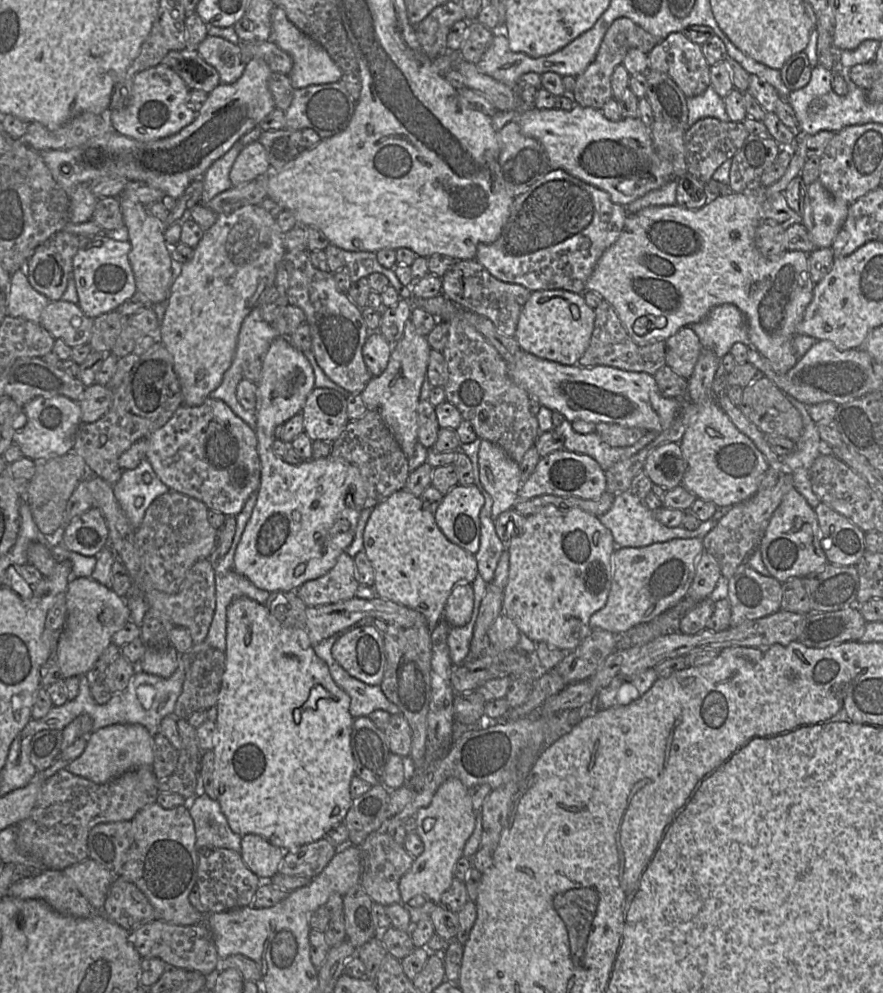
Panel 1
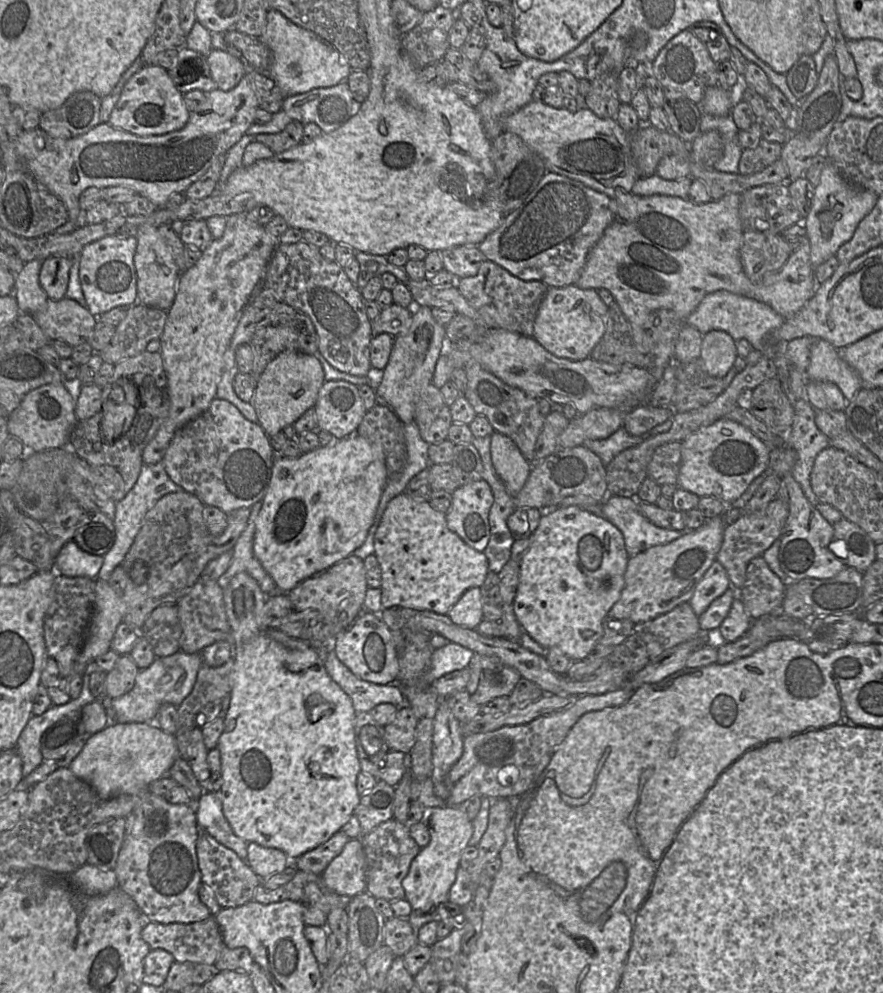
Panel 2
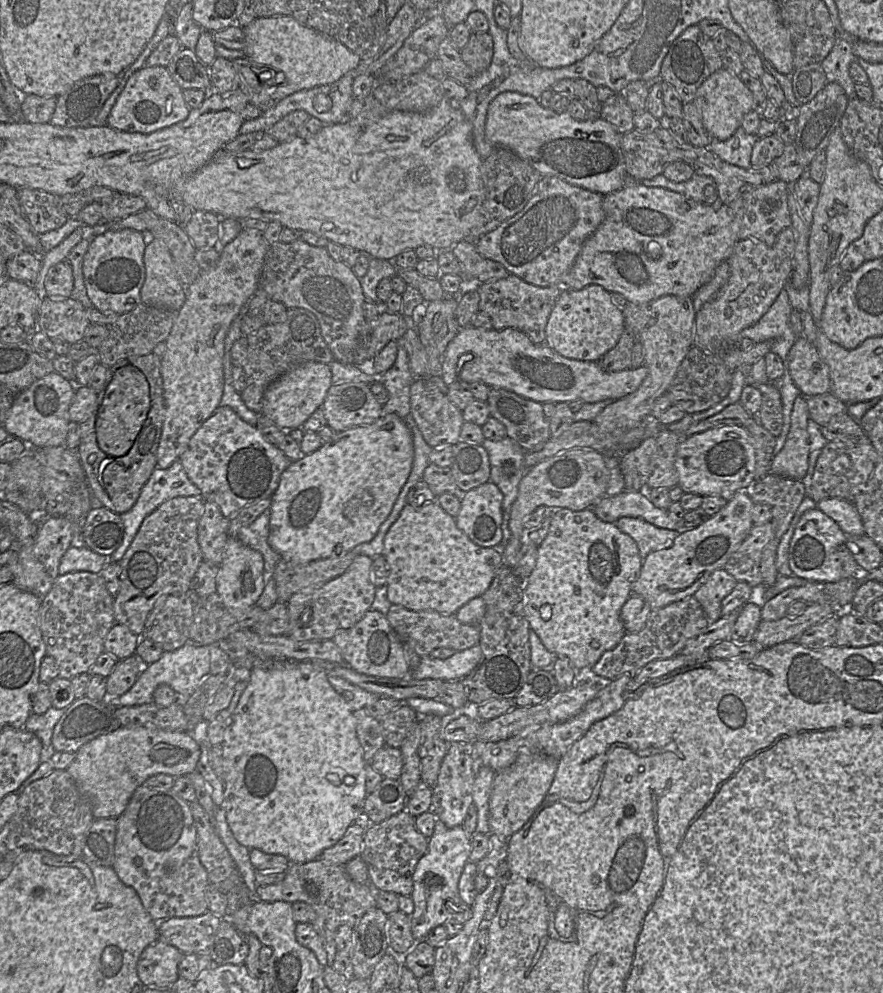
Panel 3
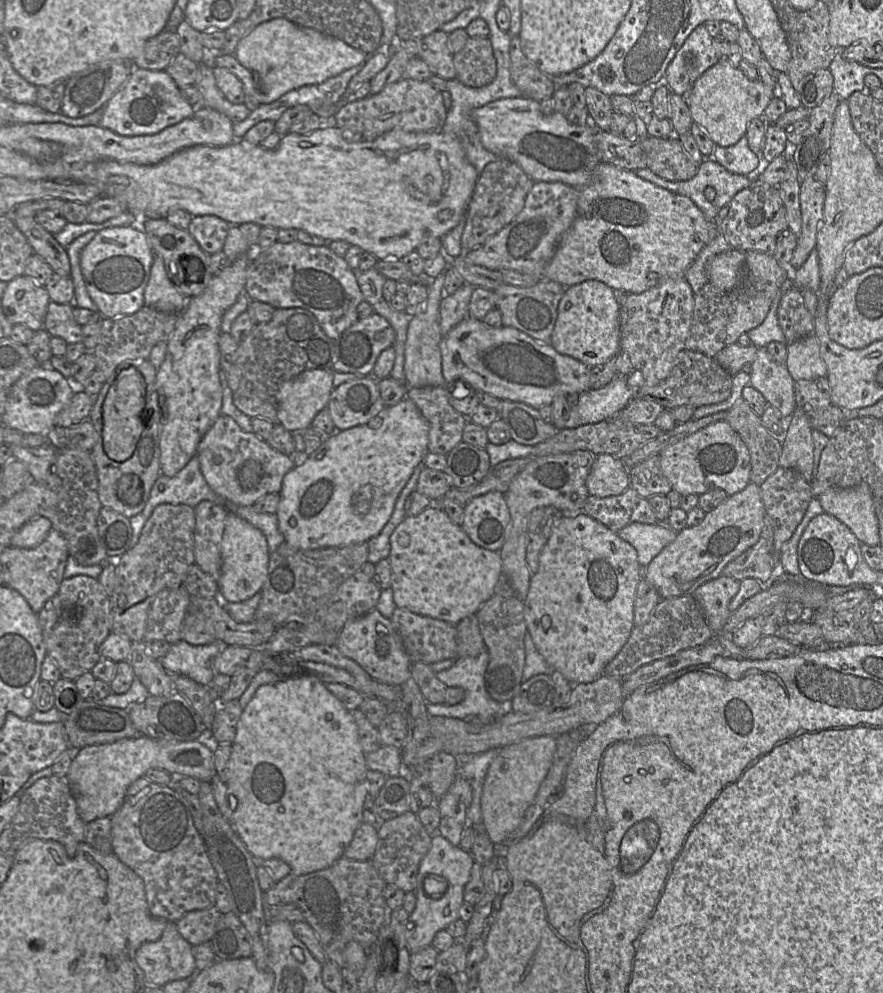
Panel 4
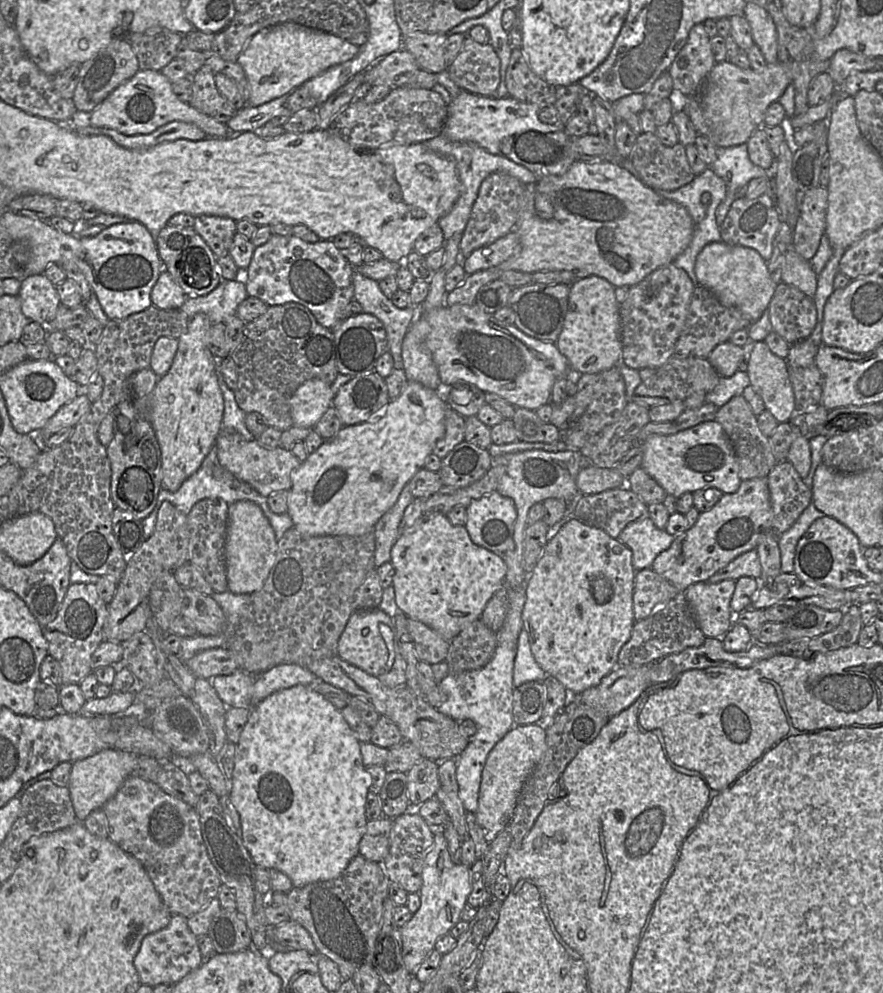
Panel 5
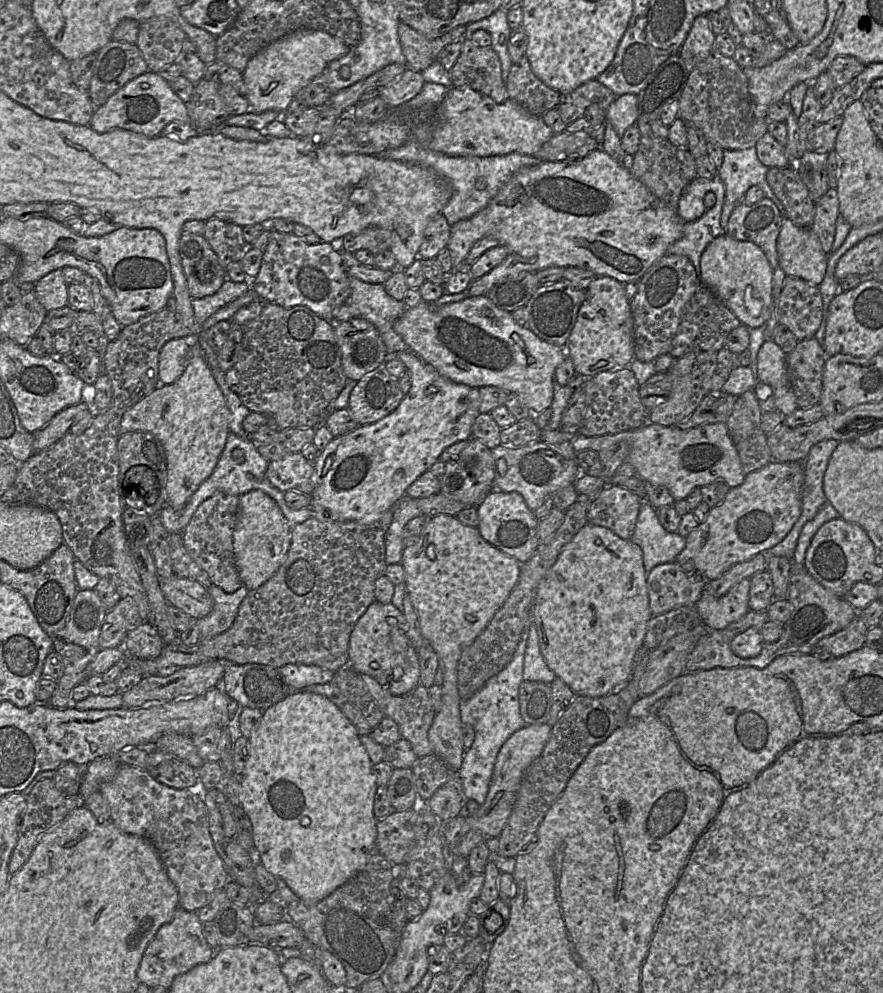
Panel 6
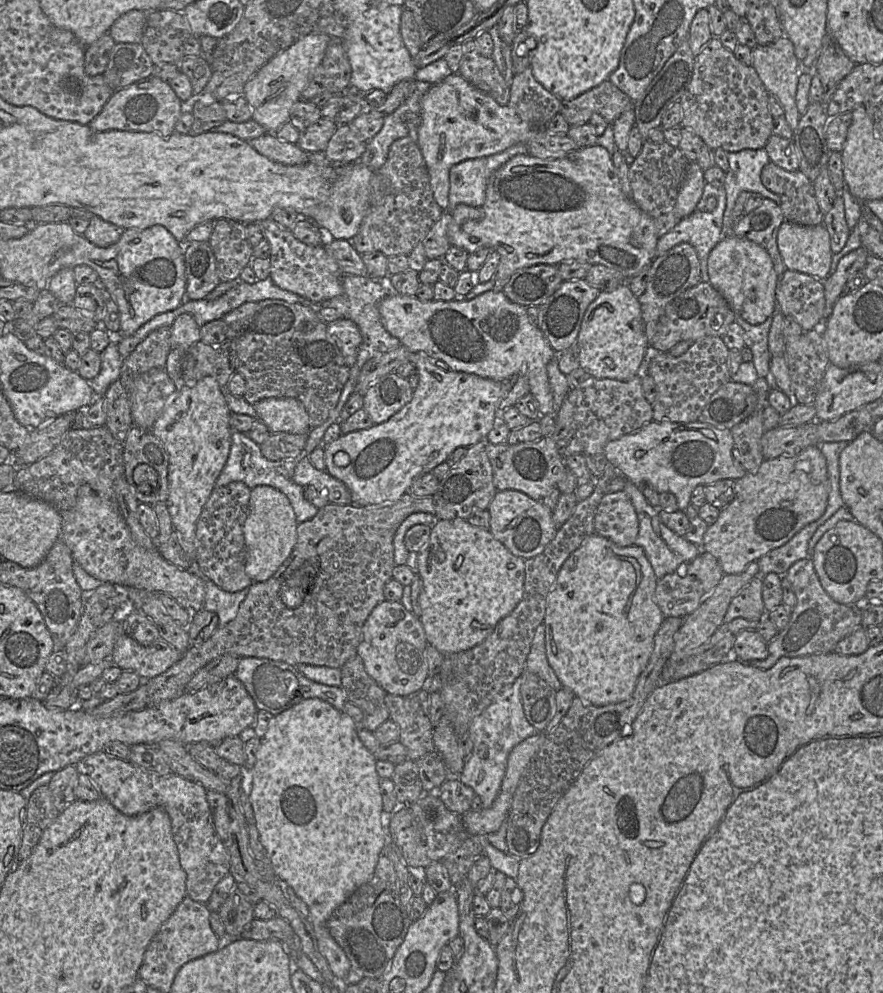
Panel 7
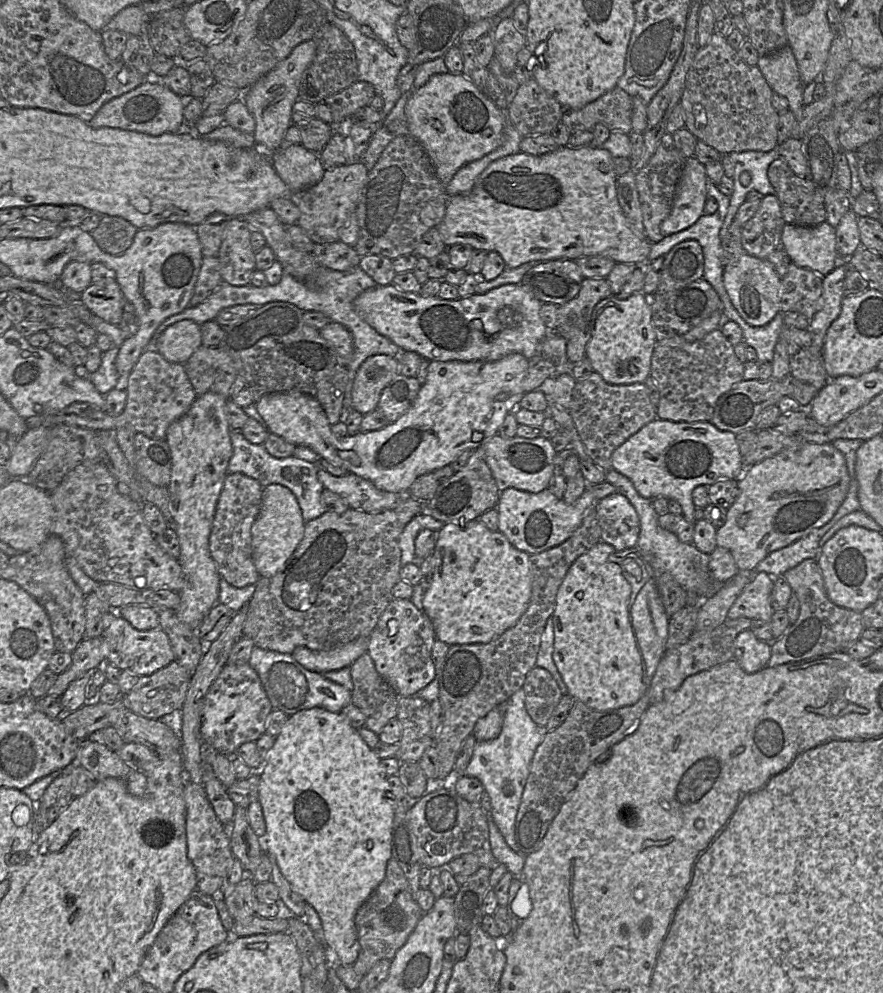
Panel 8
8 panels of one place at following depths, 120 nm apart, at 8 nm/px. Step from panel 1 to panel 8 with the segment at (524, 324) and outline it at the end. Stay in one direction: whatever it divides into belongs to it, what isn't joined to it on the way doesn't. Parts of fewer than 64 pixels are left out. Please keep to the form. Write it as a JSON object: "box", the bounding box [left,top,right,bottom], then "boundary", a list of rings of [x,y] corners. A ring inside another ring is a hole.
{"box":[585,293,657,385],"boundary":[[[635,293],[627,299],[609,296],[596,304],[589,322],[590,339],[585,354],[595,372],[613,385],[644,383],[651,374],[651,359],[657,343],[652,325],[650,296]]]}

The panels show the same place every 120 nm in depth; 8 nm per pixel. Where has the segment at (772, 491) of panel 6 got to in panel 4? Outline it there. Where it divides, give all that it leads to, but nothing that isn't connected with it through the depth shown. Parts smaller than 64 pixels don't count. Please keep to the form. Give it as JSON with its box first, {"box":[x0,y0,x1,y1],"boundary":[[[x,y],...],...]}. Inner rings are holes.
{"box":[642,482,765,599],"boundary":[[[750,482],[742,491],[728,496],[714,510],[706,513],[701,523],[692,527],[687,526],[679,531],[675,540],[642,569],[642,577],[656,588],[661,599],[692,595],[700,585],[722,575],[729,562],[758,542],[765,515],[760,486]]]}

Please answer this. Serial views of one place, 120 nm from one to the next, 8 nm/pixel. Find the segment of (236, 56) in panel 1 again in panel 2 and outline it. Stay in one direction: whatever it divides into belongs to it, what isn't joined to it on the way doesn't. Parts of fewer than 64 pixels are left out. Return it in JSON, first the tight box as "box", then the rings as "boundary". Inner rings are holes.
{"box":[206,49,246,91],"boundary":[[[212,49],[206,58],[212,79],[223,91],[235,88],[246,74],[245,62],[227,52]]]}

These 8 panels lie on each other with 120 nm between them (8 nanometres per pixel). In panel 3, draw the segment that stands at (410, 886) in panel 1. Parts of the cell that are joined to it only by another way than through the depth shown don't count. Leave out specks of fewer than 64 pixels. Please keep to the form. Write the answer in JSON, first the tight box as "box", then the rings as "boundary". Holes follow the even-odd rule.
{"box":[411,818,471,941],"boundary":[[[437,818],[434,832],[428,840],[428,850],[418,861],[413,874],[414,901],[411,917],[412,935],[416,941],[424,940],[437,926],[451,918],[448,907],[451,903],[463,902],[459,895],[458,882],[471,851],[471,836],[462,826],[448,828]]]}

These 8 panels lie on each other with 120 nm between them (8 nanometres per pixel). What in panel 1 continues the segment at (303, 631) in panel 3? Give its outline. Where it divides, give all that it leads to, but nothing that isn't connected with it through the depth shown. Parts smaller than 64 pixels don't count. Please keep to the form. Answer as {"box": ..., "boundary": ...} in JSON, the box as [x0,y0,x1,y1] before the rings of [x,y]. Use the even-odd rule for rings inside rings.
{"box":[295,552,359,607],"boundary":[[[343,552],[332,569],[317,579],[305,582],[295,592],[307,607],[316,607],[356,597],[359,585],[354,559]]]}

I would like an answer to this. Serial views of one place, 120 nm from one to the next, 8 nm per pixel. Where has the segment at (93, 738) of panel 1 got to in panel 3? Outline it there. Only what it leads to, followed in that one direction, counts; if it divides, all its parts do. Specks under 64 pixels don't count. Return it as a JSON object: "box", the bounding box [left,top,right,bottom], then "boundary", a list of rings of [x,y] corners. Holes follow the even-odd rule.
{"box":[66,726,200,819],"boundary":[[[121,726],[84,744],[66,769],[75,780],[79,790],[91,805],[94,818],[117,819],[125,811],[134,791],[151,776],[166,774],[174,778],[196,771],[200,746],[187,732],[167,731],[156,726]]]}

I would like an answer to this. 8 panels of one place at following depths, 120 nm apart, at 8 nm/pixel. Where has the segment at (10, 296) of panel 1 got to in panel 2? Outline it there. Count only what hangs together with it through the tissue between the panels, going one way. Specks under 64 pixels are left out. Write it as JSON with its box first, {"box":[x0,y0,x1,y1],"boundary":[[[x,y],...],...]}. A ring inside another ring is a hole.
{"box":[14,260,49,315],"boundary":[[[43,260],[26,262],[21,272],[15,277],[14,291],[21,314],[33,315],[49,299],[40,285],[39,274]]]}

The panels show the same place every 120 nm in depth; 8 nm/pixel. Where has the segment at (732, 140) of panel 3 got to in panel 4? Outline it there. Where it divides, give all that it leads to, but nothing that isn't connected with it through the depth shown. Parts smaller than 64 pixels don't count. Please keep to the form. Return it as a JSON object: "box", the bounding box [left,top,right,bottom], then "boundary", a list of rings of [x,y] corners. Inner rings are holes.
{"box":[711,135,768,177],"boundary":[[[744,135],[736,144],[729,147],[715,146],[711,157],[718,164],[723,166],[729,172],[733,174],[745,175],[747,177],[757,177],[757,173],[762,169],[763,166],[768,165],[763,162],[761,156],[755,154],[748,145],[748,139]]]}

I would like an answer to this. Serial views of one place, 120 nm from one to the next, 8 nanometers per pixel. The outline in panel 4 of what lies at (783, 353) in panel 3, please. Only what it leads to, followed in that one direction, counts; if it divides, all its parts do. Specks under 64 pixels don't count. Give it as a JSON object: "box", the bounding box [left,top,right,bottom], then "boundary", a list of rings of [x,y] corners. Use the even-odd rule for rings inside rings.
{"box":[747,279,796,348],"boundary":[[[787,279],[781,286],[780,292],[775,296],[769,312],[764,321],[756,328],[747,332],[751,342],[757,348],[764,347],[773,341],[788,344],[786,337],[779,325],[777,309],[782,295],[796,287],[792,279]]]}

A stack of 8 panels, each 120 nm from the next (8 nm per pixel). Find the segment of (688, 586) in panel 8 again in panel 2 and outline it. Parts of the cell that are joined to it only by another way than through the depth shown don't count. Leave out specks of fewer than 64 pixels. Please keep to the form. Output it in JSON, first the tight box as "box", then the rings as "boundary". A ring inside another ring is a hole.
{"box":[601,495,687,557],"boundary":[[[608,495],[601,504],[601,515],[620,530],[629,557],[668,544],[687,532],[654,525],[639,511],[638,500],[634,498]]]}

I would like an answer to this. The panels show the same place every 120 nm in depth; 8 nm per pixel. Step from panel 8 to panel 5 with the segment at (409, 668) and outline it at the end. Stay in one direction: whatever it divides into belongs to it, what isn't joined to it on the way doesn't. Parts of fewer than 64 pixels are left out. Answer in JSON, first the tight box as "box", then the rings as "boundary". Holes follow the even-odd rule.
{"box":[338,608,406,687],"boundary":[[[379,608],[352,613],[338,642],[338,656],[376,677],[386,687],[406,687],[406,662],[400,651],[394,620]]]}

